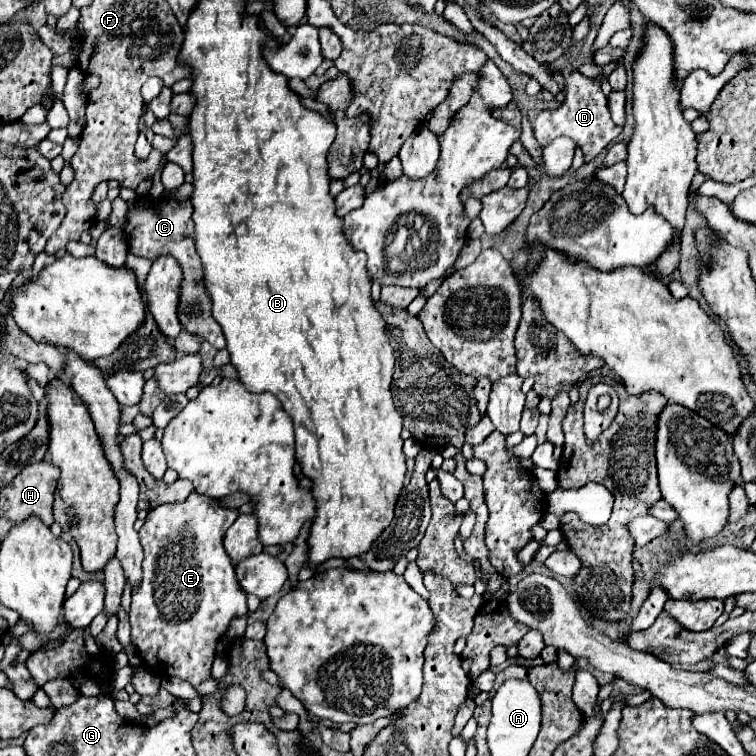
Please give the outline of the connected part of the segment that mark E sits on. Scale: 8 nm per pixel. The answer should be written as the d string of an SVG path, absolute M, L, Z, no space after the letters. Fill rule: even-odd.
M191 492L189 500L181 504L153 508L139 530L145 560L143 580L133 588L131 598L131 644L139 650L147 668L167 678L177 676L193 688L213 678L211 666L215 660L215 648L233 618L249 614L247 598L235 576L235 566L223 548L223 536L237 516L237 510L221 508L213 498Z

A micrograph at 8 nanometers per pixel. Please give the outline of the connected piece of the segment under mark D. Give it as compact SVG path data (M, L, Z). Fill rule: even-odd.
M573 71L565 80L565 102L557 108L549 108L541 112L535 120L535 138L545 148L551 144L557 136L569 136L575 140L577 146L581 146L585 154L585 162L593 160L611 140L615 140L621 134L621 126L615 126L609 110L607 110L607 96L601 92L601 84L607 80L605 74L599 74L597 78L587 78L578 71Z

